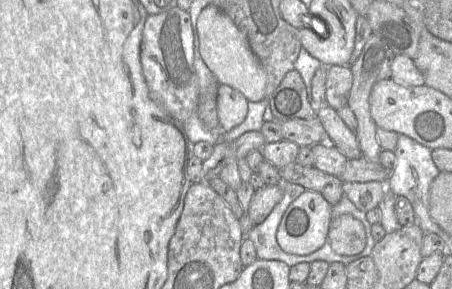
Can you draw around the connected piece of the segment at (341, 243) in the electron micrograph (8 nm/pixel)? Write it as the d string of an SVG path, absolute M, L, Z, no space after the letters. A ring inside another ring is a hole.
M350 214L331 218L328 242L338 255L351 256L360 253L366 245L364 226Z

